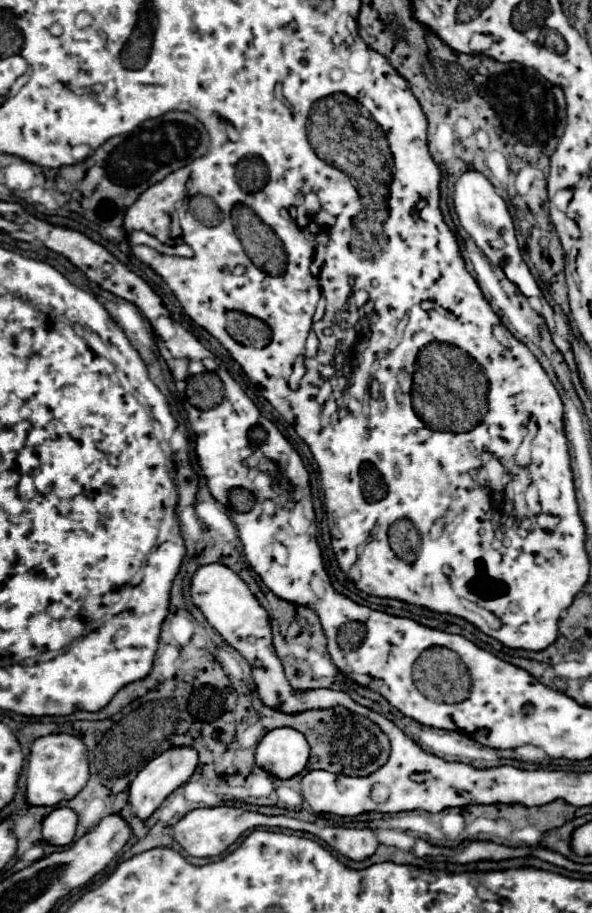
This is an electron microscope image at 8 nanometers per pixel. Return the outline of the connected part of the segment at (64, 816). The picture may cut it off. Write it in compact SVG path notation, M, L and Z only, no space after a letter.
M56 807L42 821L44 841L50 845L70 845L74 841L78 815L70 807Z

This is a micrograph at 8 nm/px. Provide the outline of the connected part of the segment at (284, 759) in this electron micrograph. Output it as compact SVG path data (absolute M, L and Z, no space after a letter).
M278 727L264 735L256 747L258 767L280 779L290 779L300 773L310 757L306 737L292 727Z

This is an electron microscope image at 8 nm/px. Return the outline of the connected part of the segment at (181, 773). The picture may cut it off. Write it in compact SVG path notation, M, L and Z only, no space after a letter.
M172 747L172 749L164 751L162 755L154 757L136 775L136 779L130 785L130 805L132 805L134 813L140 819L148 819L174 789L178 789L192 777L196 767L198 767L198 751L194 751L194 747Z

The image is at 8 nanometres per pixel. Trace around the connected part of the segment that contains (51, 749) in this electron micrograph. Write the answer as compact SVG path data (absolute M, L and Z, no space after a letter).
M66 733L40 737L30 747L26 799L32 805L58 805L60 801L68 801L76 797L82 791L82 787L88 783L88 777L90 777L88 751L78 737Z

